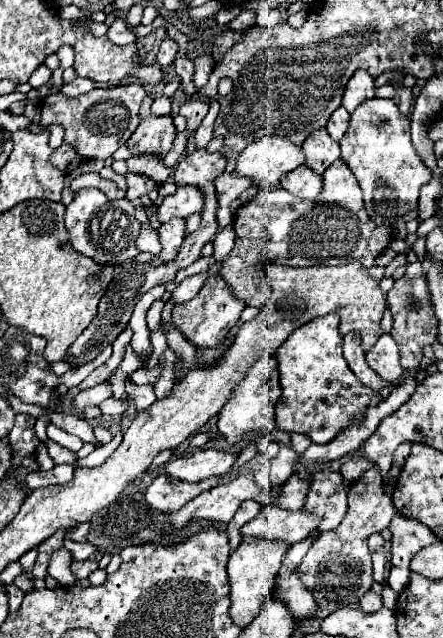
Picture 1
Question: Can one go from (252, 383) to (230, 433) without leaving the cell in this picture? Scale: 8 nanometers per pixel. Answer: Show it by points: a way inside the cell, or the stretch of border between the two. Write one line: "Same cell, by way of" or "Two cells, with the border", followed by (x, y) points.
Same cell, by way of (230, 429)

